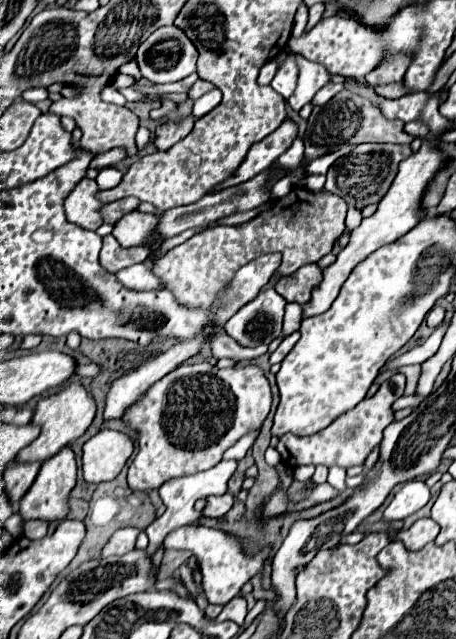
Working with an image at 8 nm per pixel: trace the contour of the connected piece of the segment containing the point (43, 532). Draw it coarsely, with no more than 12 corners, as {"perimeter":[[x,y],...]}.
{"perimeter":[[30,520],[24,524],[24,536],[38,540],[47,535],[48,523]]}

